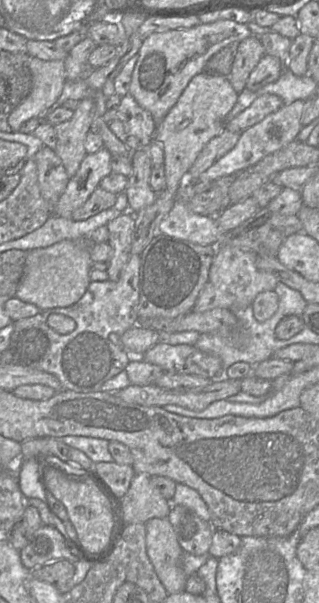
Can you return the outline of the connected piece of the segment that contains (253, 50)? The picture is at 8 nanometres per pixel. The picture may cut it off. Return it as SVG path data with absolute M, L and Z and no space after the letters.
M251 35L237 44L228 80L237 93L246 88L251 71L264 56L265 50L258 36Z

